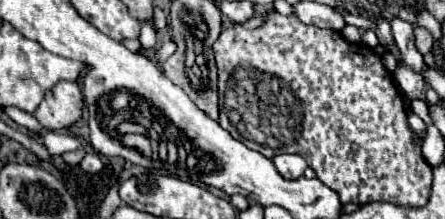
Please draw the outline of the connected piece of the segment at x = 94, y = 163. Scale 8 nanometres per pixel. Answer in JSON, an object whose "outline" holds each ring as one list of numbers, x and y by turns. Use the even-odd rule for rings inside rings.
{"outline":[[87,154,87,156,83,158,83,162,81,162,81,168,83,168,85,172,89,172,89,174,95,174,95,172,99,172,99,170,103,168,103,162,101,162,99,154]]}

